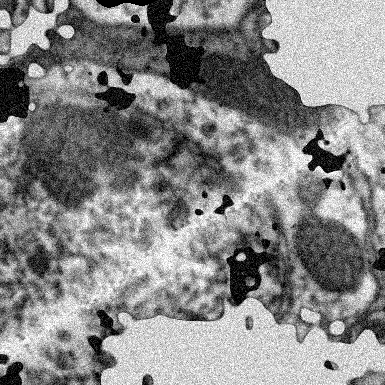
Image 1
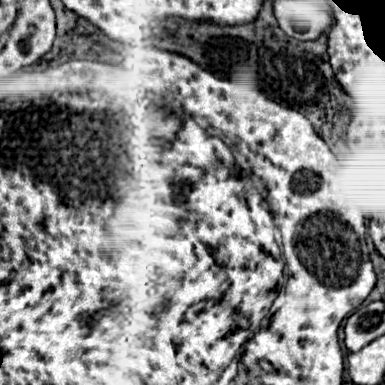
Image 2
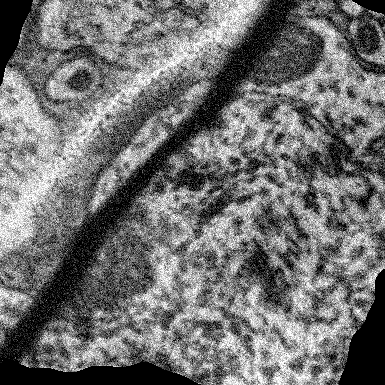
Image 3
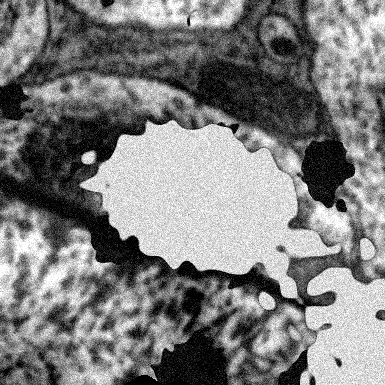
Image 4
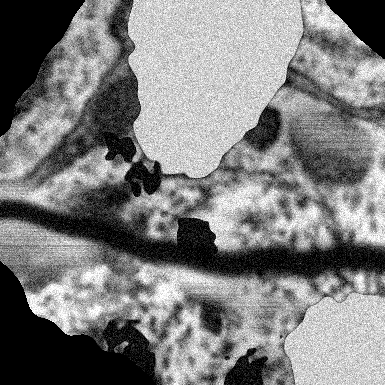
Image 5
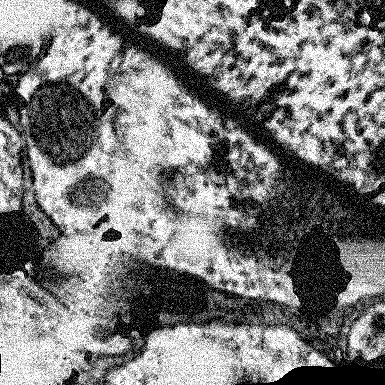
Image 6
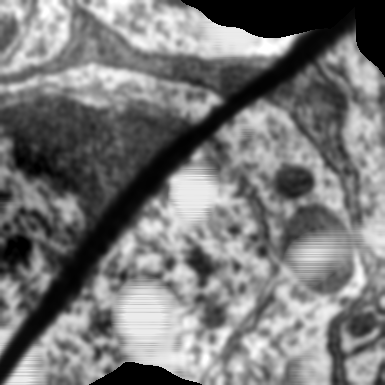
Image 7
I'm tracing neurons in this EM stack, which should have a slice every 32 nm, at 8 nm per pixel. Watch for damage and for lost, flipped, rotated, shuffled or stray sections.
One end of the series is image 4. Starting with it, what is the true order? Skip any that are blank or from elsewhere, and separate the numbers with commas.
4, 1, 3, 2, 6, 7, 5

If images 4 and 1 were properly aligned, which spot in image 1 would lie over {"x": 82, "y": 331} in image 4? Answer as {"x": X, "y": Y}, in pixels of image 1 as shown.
{"x": 81, "y": 343}

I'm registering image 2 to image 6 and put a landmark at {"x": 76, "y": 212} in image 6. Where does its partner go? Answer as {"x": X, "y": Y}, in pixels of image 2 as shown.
{"x": 316, "y": 165}

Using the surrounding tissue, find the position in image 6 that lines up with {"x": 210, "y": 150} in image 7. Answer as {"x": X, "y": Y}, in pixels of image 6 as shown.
{"x": 172, "y": 195}

